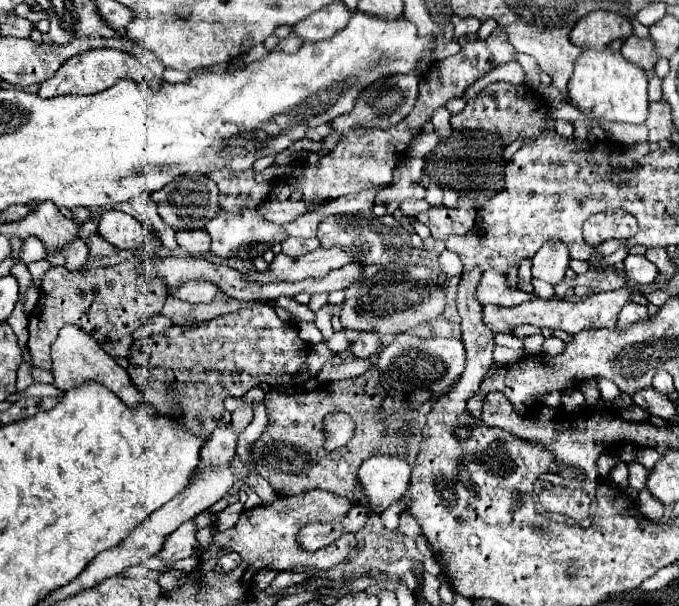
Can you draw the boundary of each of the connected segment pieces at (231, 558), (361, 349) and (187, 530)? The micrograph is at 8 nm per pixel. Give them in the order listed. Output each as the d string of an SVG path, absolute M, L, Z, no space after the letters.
M231 552L231 554L225 554L219 558L219 562L215 564L215 570L217 572L231 572L237 566L239 566L239 556L235 552Z
M363 332L359 336L359 340L349 346L349 352L353 352L359 358L369 358L369 356L373 356L373 354L377 354L381 350L379 338L381 336L375 334L375 332Z
M189 520L185 522L179 530L175 530L163 544L163 550L159 552L159 558L167 560L167 562L177 562L181 558L189 558L197 552L199 544L197 544L197 538L195 538L195 532L197 532L197 526L195 526L195 520Z

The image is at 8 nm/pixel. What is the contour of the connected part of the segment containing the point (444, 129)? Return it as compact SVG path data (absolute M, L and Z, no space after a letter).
M439 108L439 110L433 114L433 118L431 118L431 122L433 122L433 126L435 126L435 132L439 134L441 140L447 140L447 138L451 136L449 118L451 118L451 114L449 114L445 108Z

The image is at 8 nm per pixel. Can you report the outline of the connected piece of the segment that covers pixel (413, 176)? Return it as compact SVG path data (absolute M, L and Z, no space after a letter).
M405 158L401 166L393 172L393 182L377 192L375 205L384 205L388 214L399 209L401 200L407 196L424 199L425 187L421 182L421 174L425 160L423 158Z

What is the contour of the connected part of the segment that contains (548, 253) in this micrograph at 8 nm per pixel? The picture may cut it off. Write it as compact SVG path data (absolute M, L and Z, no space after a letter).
M559 240L547 242L533 256L533 272L531 276L549 284L559 284L565 278L569 268L569 252L567 246Z

